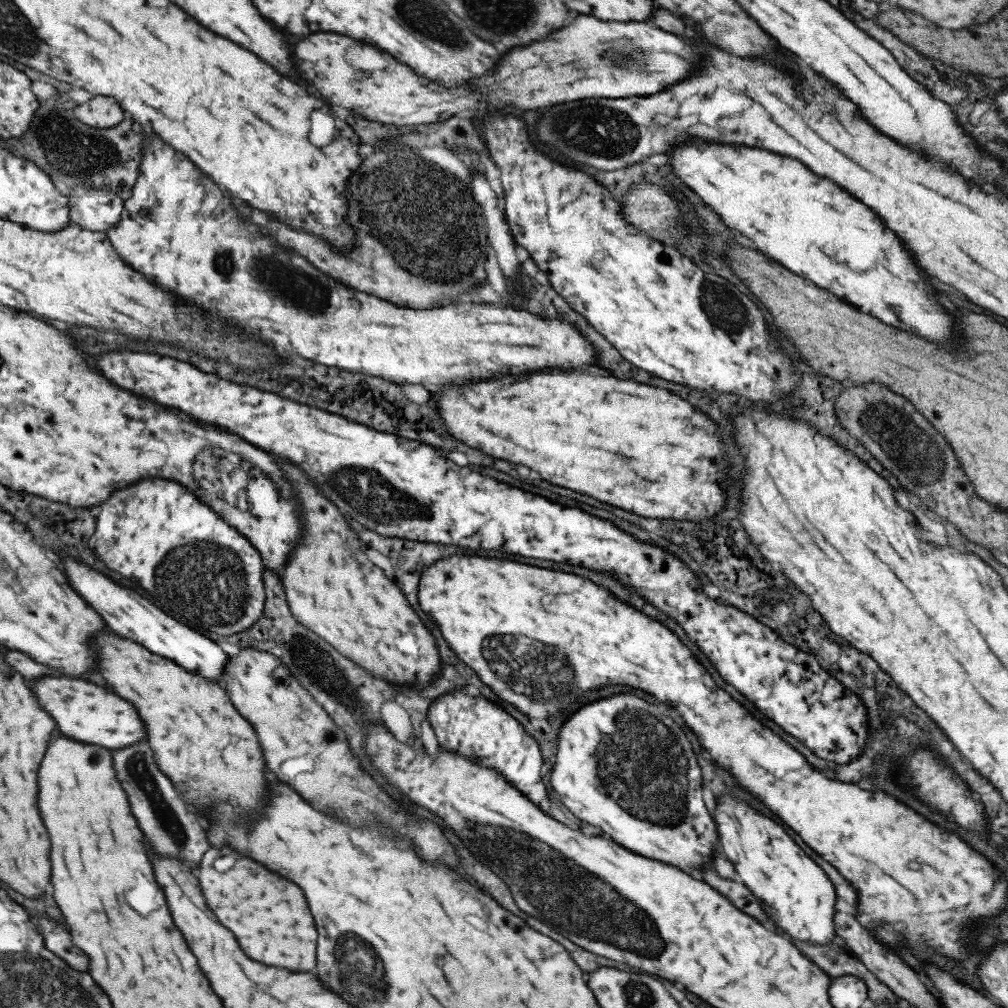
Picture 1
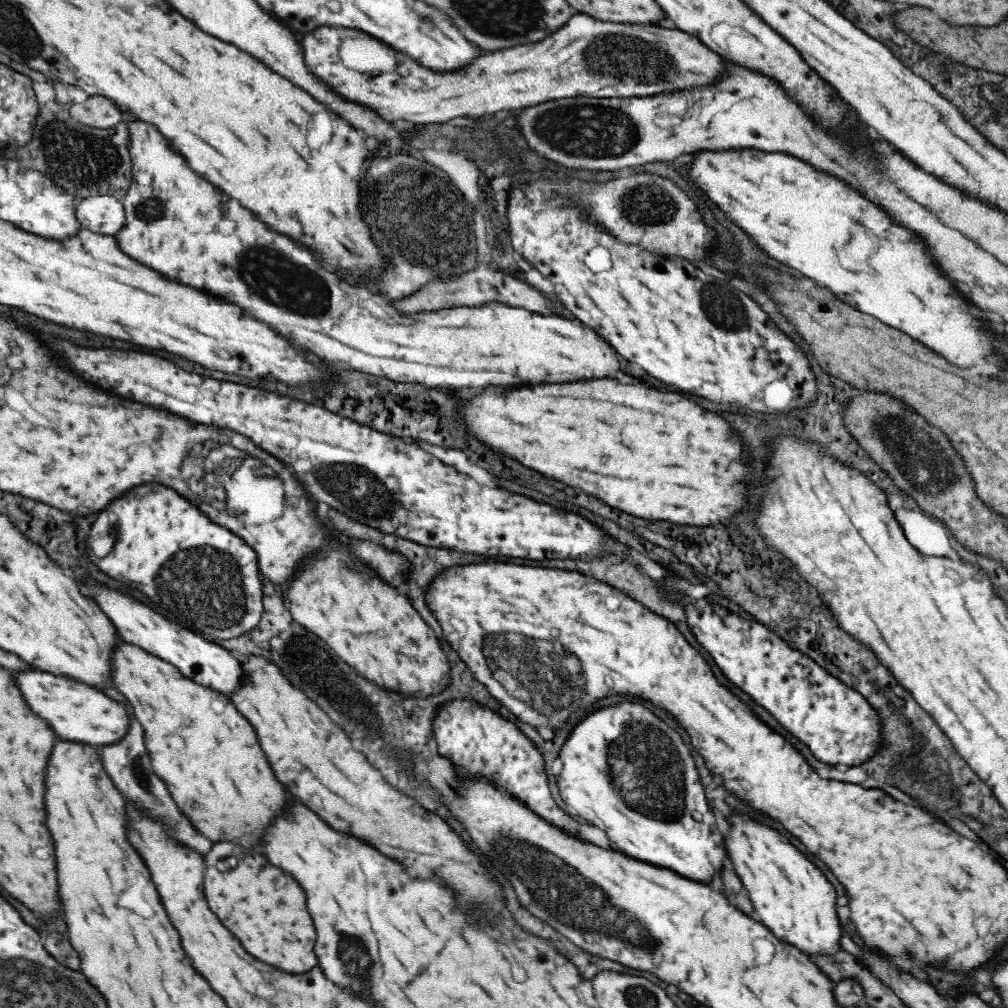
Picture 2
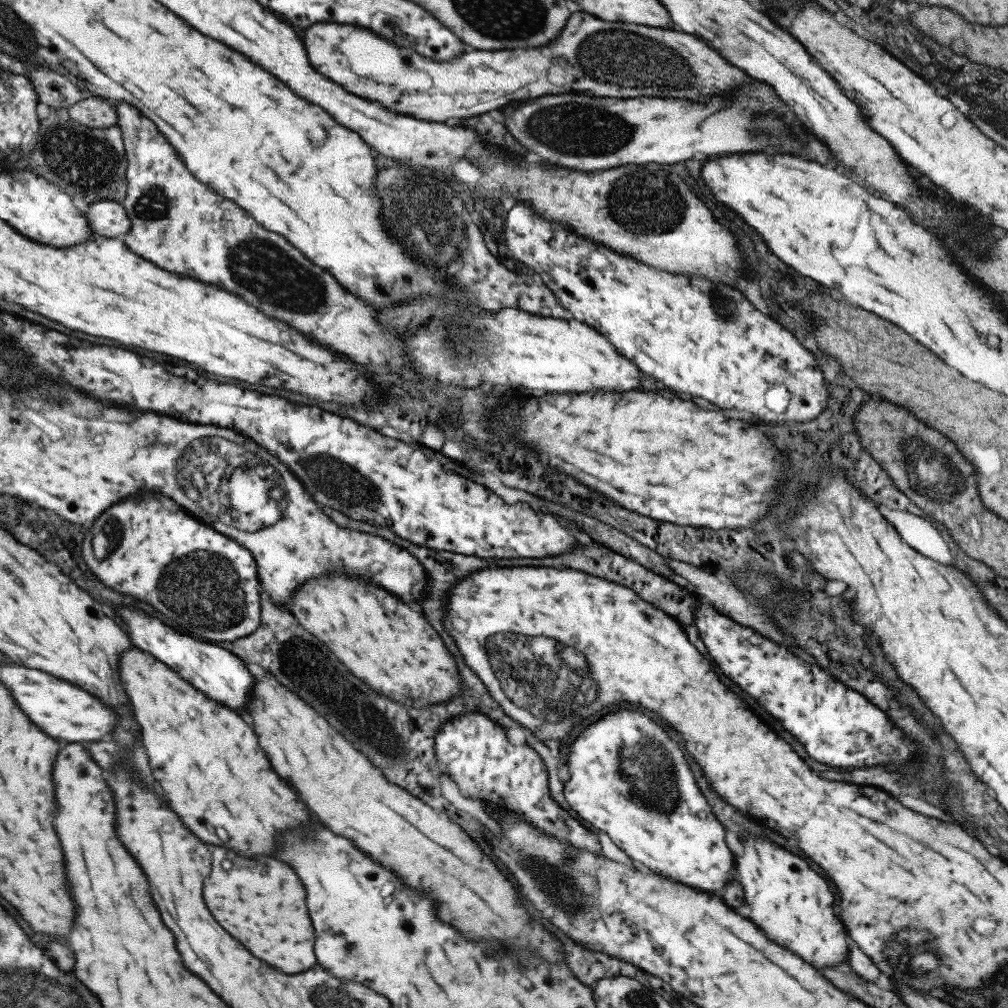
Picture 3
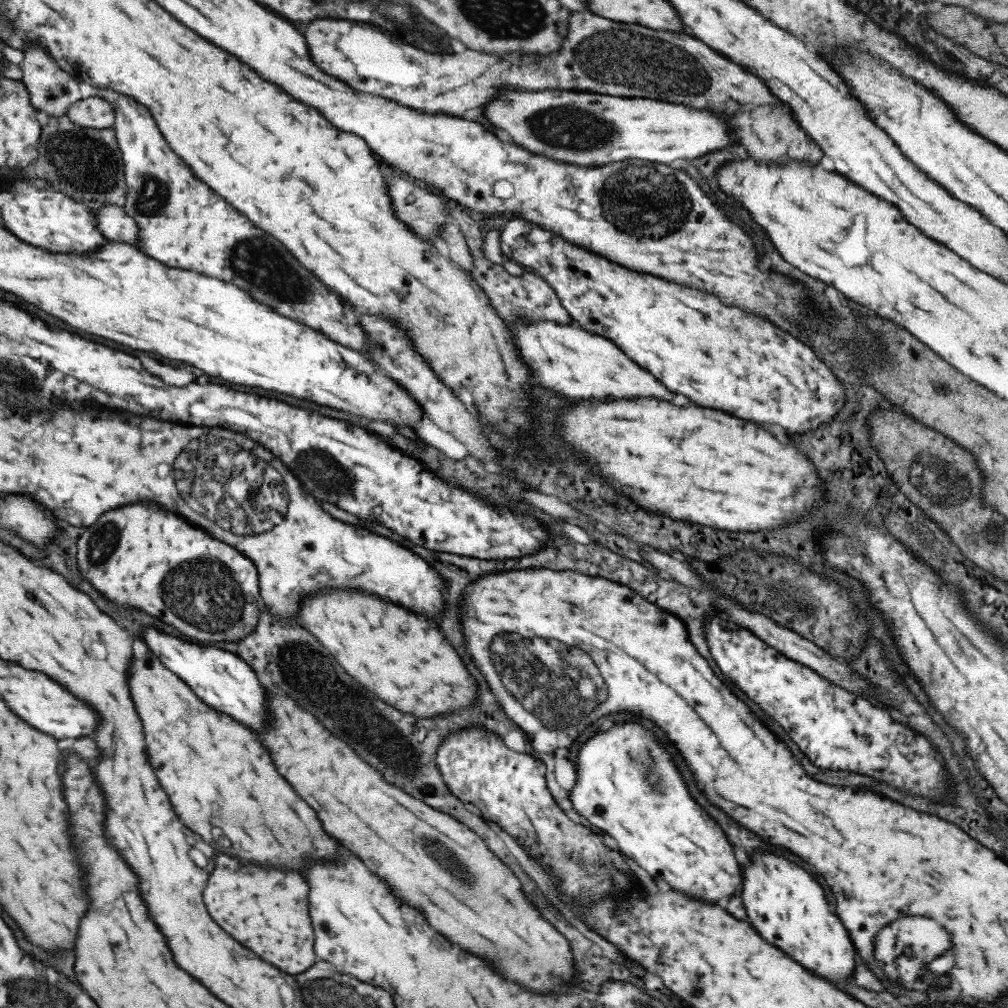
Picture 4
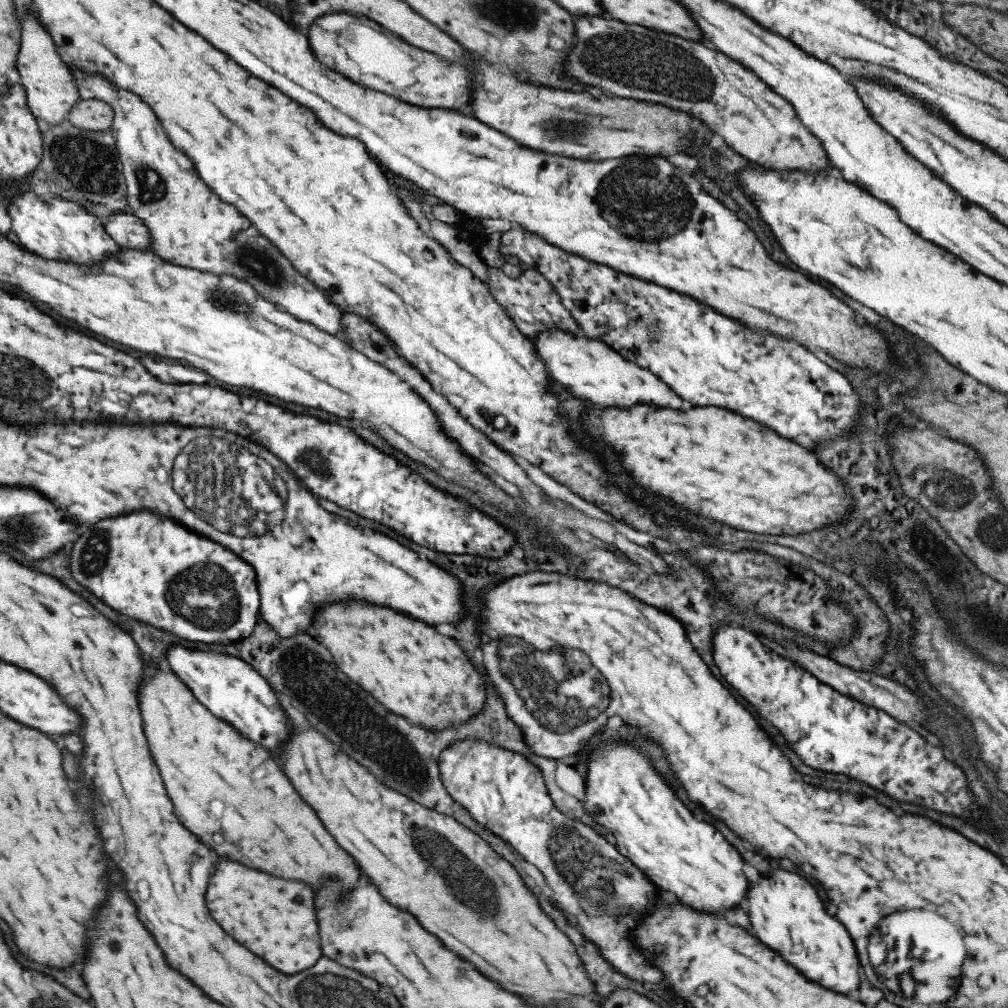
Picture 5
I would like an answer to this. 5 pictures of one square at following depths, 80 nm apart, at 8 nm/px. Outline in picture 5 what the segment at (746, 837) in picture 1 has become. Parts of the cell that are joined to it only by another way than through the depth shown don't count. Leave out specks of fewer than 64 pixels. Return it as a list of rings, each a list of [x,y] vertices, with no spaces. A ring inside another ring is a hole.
[[[777,866],[768,875],[760,873],[760,877],[761,882],[757,885],[749,882],[744,905],[753,934],[765,946],[775,950],[785,962],[797,968],[798,973],[807,980],[843,995],[849,994],[851,990],[857,990],[861,980],[858,954],[845,927],[834,916],[825,913],[815,888],[804,877],[787,870],[779,870]]]

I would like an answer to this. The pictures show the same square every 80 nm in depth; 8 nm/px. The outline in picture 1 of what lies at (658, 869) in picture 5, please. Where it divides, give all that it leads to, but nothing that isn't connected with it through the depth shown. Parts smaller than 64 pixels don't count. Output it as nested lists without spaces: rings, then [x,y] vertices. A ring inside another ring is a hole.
[[[617,694],[611,698],[601,698],[595,700],[591,704],[581,706],[573,716],[569,716],[565,723],[561,724],[558,732],[558,739],[556,742],[556,753],[554,767],[550,769],[549,782],[551,788],[557,793],[559,800],[563,806],[566,806],[579,820],[584,823],[591,824],[593,827],[597,826],[603,832],[603,835],[611,839],[615,844],[626,848],[645,858],[651,860],[659,860],[685,871],[687,874],[696,868],[702,868],[705,864],[711,862],[709,858],[713,858],[714,850],[718,846],[717,832],[715,832],[715,824],[711,820],[711,816],[707,813],[703,800],[701,800],[701,774],[699,774],[699,766],[695,762],[695,756],[691,752],[691,746],[685,738],[685,734],[681,732],[681,728],[667,716],[663,714],[667,708],[661,706],[653,706],[647,704],[631,694]]]

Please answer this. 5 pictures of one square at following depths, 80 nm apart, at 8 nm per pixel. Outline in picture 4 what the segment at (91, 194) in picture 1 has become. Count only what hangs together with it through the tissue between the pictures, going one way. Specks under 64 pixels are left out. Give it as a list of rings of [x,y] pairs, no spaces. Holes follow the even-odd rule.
[[[102,206],[93,213],[97,219],[97,232],[109,241],[126,243],[135,246],[137,244],[137,226],[121,206]]]

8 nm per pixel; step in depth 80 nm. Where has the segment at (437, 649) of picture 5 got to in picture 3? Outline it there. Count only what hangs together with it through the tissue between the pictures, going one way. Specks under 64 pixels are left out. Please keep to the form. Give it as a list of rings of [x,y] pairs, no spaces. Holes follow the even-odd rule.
[[[329,574],[300,586],[287,609],[355,678],[373,686],[375,692],[381,690],[383,696],[403,706],[425,708],[459,695],[461,678],[441,638],[423,616],[381,588],[361,582],[361,578]]]

